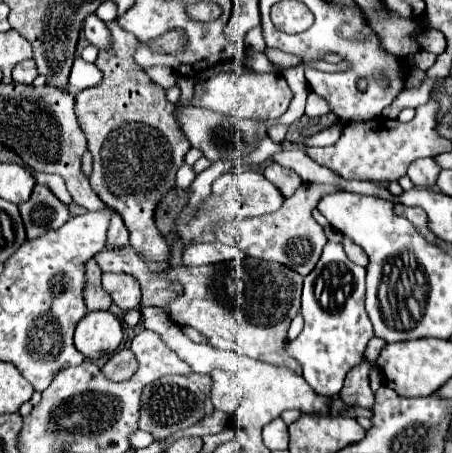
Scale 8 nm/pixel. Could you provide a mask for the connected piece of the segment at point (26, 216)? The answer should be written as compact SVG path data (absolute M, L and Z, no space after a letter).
M36 185L32 197L18 209L24 221L26 237L30 239L44 235L50 229L62 227L70 219L68 207L60 203L44 185Z

